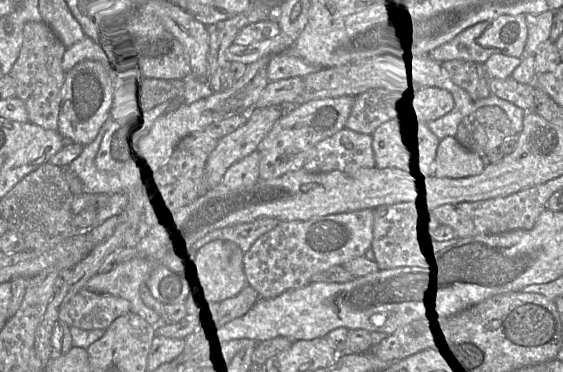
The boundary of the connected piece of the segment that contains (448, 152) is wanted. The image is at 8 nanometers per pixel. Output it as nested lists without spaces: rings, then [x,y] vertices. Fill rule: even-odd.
[[[445,136],[439,148],[435,169],[442,176],[464,178],[480,174],[487,161],[477,152],[464,147],[456,136]]]

